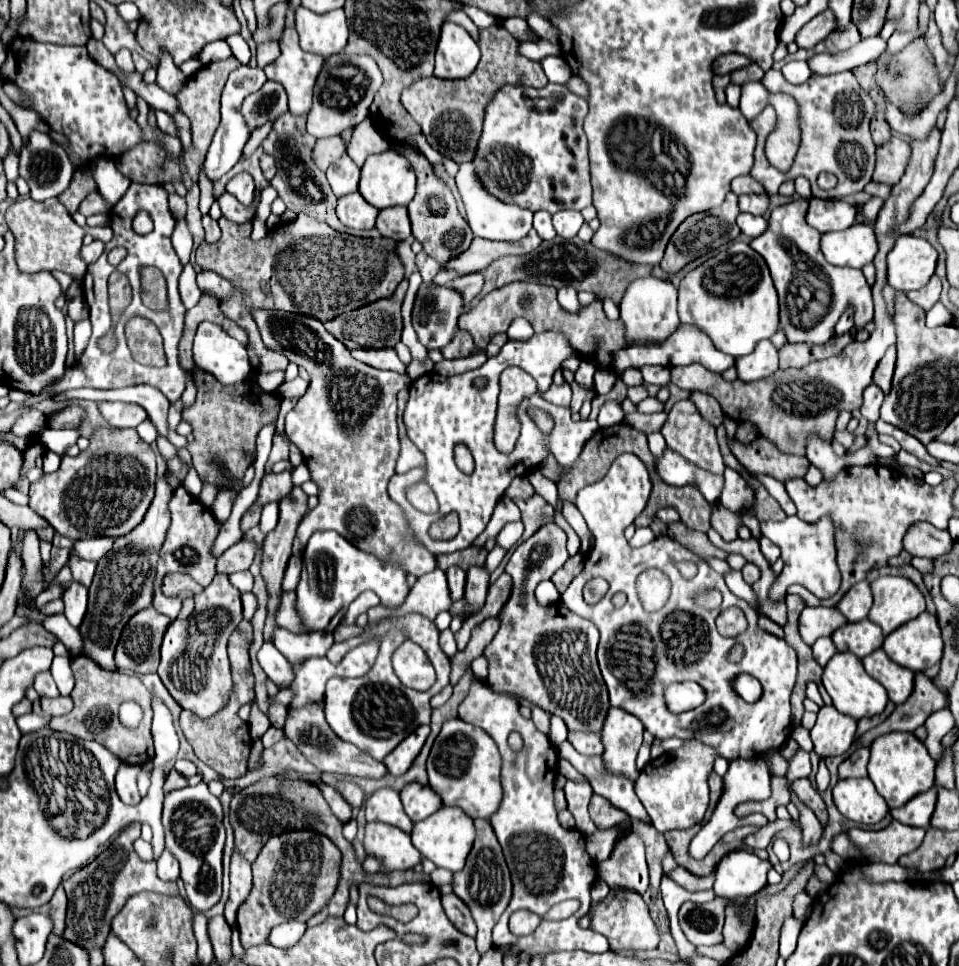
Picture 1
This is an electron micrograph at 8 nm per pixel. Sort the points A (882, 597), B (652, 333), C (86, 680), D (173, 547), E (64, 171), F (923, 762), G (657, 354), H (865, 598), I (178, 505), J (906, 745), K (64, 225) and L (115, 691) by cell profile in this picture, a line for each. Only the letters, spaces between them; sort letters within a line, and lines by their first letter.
A
B
C L
D I
E
F J
G
H
K

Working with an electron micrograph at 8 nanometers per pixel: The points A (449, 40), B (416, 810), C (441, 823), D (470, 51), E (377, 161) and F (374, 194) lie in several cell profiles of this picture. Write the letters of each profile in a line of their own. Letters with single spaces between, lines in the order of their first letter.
A D
B
C
E F

